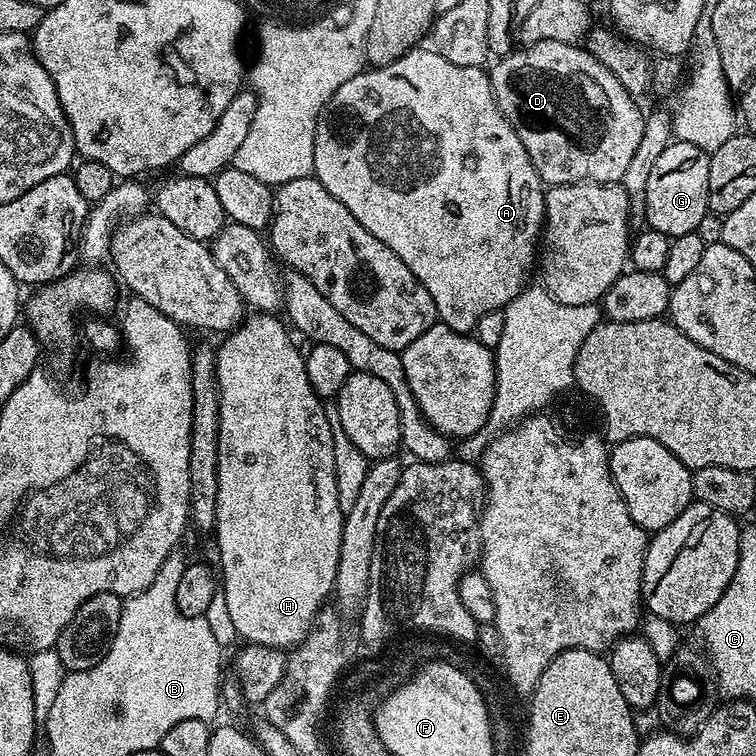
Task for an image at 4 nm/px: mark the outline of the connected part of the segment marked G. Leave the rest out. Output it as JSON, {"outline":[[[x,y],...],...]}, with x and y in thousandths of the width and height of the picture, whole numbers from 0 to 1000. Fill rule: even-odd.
{"outline":[[[894,185],[884,190],[881,198],[854,239],[854,278],[852,288],[856,300],[882,312],[901,312],[921,306],[929,288],[937,284],[937,247],[939,246],[939,205],[913,188]]]}

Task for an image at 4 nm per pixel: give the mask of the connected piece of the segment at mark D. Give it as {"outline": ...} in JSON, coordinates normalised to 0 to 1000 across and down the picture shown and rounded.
{"outline":[[[731,53],[684,62],[673,69],[671,74],[660,75],[655,83],[649,86],[646,95],[646,102],[653,119],[653,130],[664,146],[664,151],[675,161],[675,167],[680,167],[685,183],[690,183],[690,193],[696,193],[696,204],[701,204],[701,214],[721,245],[820,242],[823,230],[828,230],[828,224],[833,221],[833,213],[839,210],[839,202],[844,198],[844,188],[849,188],[853,149],[847,148],[845,140],[841,139],[845,138],[843,128],[829,122],[815,107],[813,98],[806,90],[796,87],[796,82],[791,82],[791,77],[782,74],[776,62],[769,61],[766,57],[750,58],[749,56],[733,56]]]}

